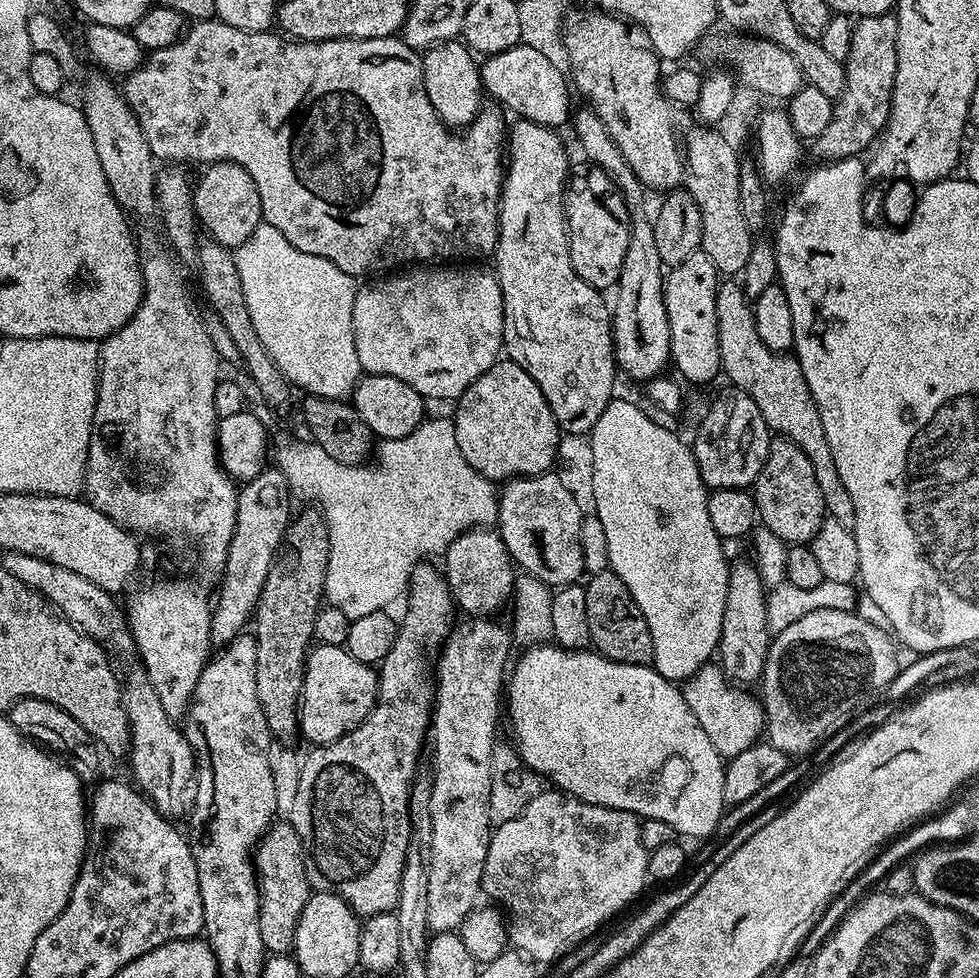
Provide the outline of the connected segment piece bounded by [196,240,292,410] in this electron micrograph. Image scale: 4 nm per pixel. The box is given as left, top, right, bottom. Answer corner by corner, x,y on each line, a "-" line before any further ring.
206,240
206,243
203,241
198,250
199,258
196,268
200,270
200,284
209,303
209,309
215,313
226,330
229,331
230,338
233,339
234,346
238,349
242,366
246,368
261,398
276,410
284,407
292,390
288,381
278,370
277,364
273,362
265,347
262,346
258,334
254,331
254,324
246,307
241,279
238,278
235,255
231,249
224,248
213,240

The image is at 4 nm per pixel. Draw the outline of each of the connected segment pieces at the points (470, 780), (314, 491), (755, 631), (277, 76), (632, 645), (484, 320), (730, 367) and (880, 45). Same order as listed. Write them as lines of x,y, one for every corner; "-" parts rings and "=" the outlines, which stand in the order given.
474,616
461,619
453,627
452,633
444,641
439,653
440,665
434,668
434,707
432,710
432,719
430,721
430,752
432,748
432,772
430,779
432,782
432,793
430,794
430,826
432,827
432,841
430,842
430,866
428,867
428,877
430,878
430,894
426,898
428,907
428,927
433,933
450,932
459,929
464,919
471,914
473,908
477,907
481,899
482,891
480,879
483,874
483,864
486,862
488,853
488,844
492,841
494,831
493,817
490,815
492,806
492,747
498,742
496,736
496,723
502,720
502,687
506,682
506,669
509,667
510,659
508,655
514,649
514,641
509,625
507,623
499,624
496,618
485,618
483,616
=
444,416
438,417
437,420
425,418
410,434
406,434
406,438
380,440
378,444
378,455
371,462
362,464
343,464
342,462
338,462
334,458
330,458
330,454
326,454
326,450
322,450
322,446
318,446
310,438
303,439
299,440
298,437
291,436
288,432
273,431
270,440
274,445
274,464
286,478
289,489
295,495
297,492
302,499
308,500
304,502
314,502
318,511
324,515
324,521
328,527
330,554
328,555
328,569
326,570
326,578
324,579
323,599
329,605
342,611
350,621
363,618
366,614
372,614
374,611
385,611
389,607
387,604
394,603
399,596
401,599
406,592
410,569
421,558
439,557
450,546
450,542
454,542
454,538
458,538
458,534
468,528
483,528
497,523
496,515
500,509
497,489
492,489
495,488
493,481
487,480
482,474
478,474
478,470
474,470
474,466
470,466
470,462
466,462
466,458
462,458
462,450
458,450
455,419
448,417
447,420
=
745,558
728,569
726,610
722,610
722,634
718,649
718,663
729,681
740,686
752,686
764,674
764,663
770,643
767,628
766,586
756,572
755,563
=
215,18
197,20
191,26
193,28
189,27
172,45
149,51
142,62
122,80
124,100
138,118
138,126
142,126
142,134
146,134
146,142
157,161
164,160
160,162
172,166
207,166
220,160
229,160
242,166
246,174
254,178
254,186
258,186
263,223
274,226
274,230
278,230
278,234
282,234
290,246
298,246
298,250
306,254
334,262
338,270
353,278
384,274
417,262
472,262
475,256
491,257
495,253
500,229
500,188
504,184
506,171
505,113
499,107
485,107
463,129
462,134
445,126
434,106
430,106
430,98
426,94
421,53
411,48
399,35
295,41
272,30
234,30
234,26
226,26
226,22
=
612,571
598,572
587,577
586,618
590,618
591,647
601,656
623,664
652,664
654,642
650,638
650,626
638,610
638,602
626,590
626,582
=
412,266
357,287
352,333
358,362
365,373
402,378
429,401
455,402
490,366
501,359
504,347
504,303
495,275
476,266
=
725,279
716,288
716,305
718,306
718,350
723,375
729,376
731,383
740,391
754,398
754,406
762,410
762,418
766,418
769,433
785,436
806,458
810,458
810,466
814,466
814,478
818,478
818,490
822,490
824,511
841,526
854,529
854,498
842,486
842,478
838,474
838,466
834,466
834,454
830,454
830,442
826,442
826,430
822,430
822,418
818,418
818,406
814,402
814,394
810,394
810,386
806,386
806,378
802,374
802,366
795,355
775,352
758,338
758,330
754,330
754,314
752,304
744,294
744,289
735,279
=
895,15
862,16
853,23
850,54
843,61
846,86
839,100
832,105
830,126
826,126
826,130
822,130
820,137
814,141
814,148
821,161
859,157
859,152
867,153
883,133
884,127
888,125
892,105
897,46
898,22

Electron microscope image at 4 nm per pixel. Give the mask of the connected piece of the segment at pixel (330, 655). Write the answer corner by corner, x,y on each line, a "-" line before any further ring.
317,643
304,662
304,688
300,691
299,735
309,740
309,745
329,744
358,727
372,712
378,694
378,672
371,664
363,664
338,645

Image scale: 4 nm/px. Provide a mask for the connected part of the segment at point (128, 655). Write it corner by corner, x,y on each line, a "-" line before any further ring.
5,552
2,562
6,570
10,570
14,578
18,578
18,582
40,593
45,600
55,605
65,620
75,624
77,628
87,632
92,639
104,645
109,657
115,658
118,664
120,659
122,699
132,730
130,757
132,756
132,772
137,780
135,783
163,816
177,818
176,816
182,815
183,817
186,812
186,797
194,784
196,754
192,751
187,736
169,719
166,710
162,710
162,704
158,702
158,694
154,694
154,686
150,686
150,678
146,674
144,665
140,663
140,652
136,648
131,630
128,629
125,609
121,605
120,608
116,605
117,597
102,590
102,586
94,586
90,578
82,578
82,574
74,574
74,570
54,566
54,562
46,562
30,554

